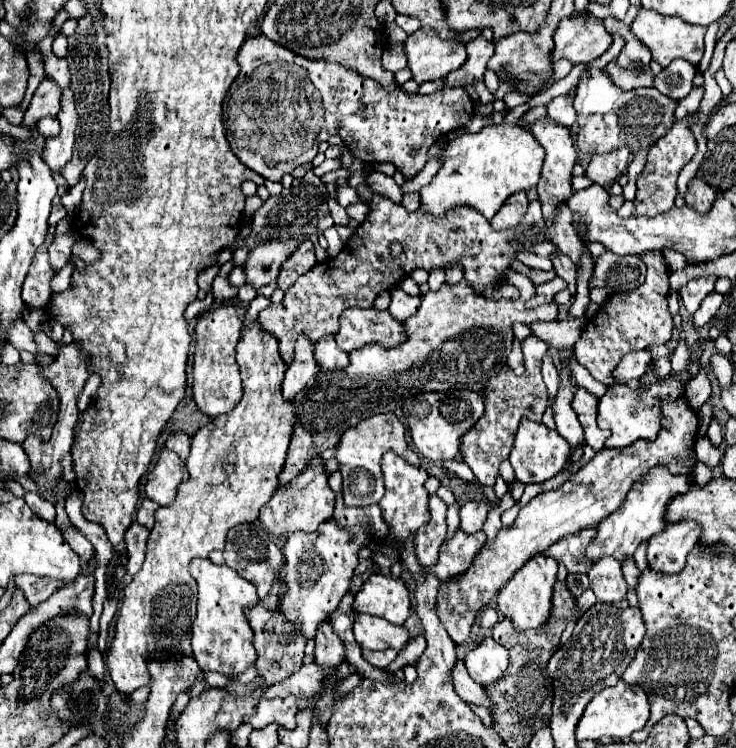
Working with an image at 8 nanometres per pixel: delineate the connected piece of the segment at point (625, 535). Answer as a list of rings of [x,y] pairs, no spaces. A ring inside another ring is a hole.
[[[654,467],[646,477],[642,477],[642,481],[632,485],[632,489],[628,491],[622,507],[618,511],[614,511],[612,515],[608,515],[604,521],[598,523],[596,537],[588,545],[586,557],[590,561],[598,561],[600,557],[606,557],[606,555],[612,555],[618,561],[630,559],[634,555],[634,551],[644,541],[648,541],[652,535],[664,531],[664,527],[666,527],[666,519],[664,519],[666,503],[674,495],[684,493],[688,489],[688,481],[690,481],[690,477],[672,475],[666,467]]]

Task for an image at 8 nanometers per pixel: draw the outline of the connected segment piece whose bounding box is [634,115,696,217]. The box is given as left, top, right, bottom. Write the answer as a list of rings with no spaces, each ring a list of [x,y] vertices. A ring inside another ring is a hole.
[[[688,115],[686,119],[676,121],[674,127],[660,141],[656,141],[656,145],[650,147],[646,167],[636,179],[638,193],[636,193],[636,199],[634,199],[634,205],[636,205],[634,215],[650,215],[650,217],[654,217],[654,215],[664,213],[664,211],[674,207],[678,173],[696,153],[696,137],[694,137],[694,133],[690,129],[690,119],[692,117],[694,115]]]

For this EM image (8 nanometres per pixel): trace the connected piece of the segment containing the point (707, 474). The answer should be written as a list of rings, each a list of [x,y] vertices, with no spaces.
[[[698,461],[696,473],[694,473],[694,481],[696,481],[698,485],[704,485],[704,483],[708,483],[708,479],[712,479],[712,469],[710,469],[706,463]]]

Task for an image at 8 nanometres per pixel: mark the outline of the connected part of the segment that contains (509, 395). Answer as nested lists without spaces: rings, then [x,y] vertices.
[[[528,337],[522,341],[524,351],[524,375],[514,375],[510,367],[504,367],[496,377],[492,377],[486,385],[486,411],[480,417],[480,421],[462,437],[460,453],[462,459],[468,463],[468,467],[474,471],[476,479],[484,487],[494,487],[498,479],[498,467],[500,461],[508,459],[510,449],[514,445],[514,435],[518,429],[518,423],[522,417],[528,417],[532,421],[540,421],[544,409],[548,407],[548,395],[544,393],[544,381],[542,379],[542,359],[548,351],[548,345],[540,341],[538,337]]]

